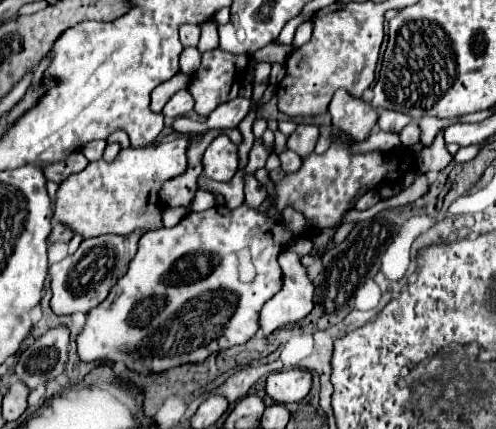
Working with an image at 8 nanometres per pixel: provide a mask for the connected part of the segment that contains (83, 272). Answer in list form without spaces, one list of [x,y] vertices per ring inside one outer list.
[[[131,233],[129,237],[119,235],[101,235],[85,239],[79,249],[65,257],[59,263],[49,267],[49,281],[51,281],[51,309],[55,315],[73,315],[73,313],[87,313],[97,307],[115,285],[119,277],[127,273],[127,265],[137,251],[139,233]]]

